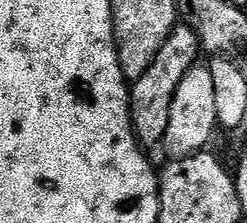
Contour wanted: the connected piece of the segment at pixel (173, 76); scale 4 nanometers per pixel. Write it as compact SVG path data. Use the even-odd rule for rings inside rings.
M178 24L171 32L167 44L155 56L155 64L143 72L129 87L129 115L133 121L133 132L142 147L160 147L167 136L167 123L171 121L171 100L175 100L175 92L182 82L183 76L191 72L193 66L198 65L202 57L201 41L193 29L184 24Z

